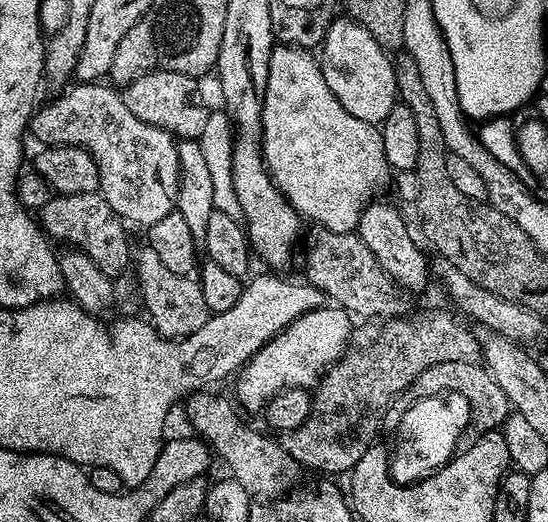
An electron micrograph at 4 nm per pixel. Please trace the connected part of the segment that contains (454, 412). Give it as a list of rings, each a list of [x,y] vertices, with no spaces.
[[[448,392],[444,395],[423,395],[416,398],[416,402],[410,405],[402,414],[398,424],[398,440],[395,450],[390,456],[390,478],[399,486],[409,486],[430,477],[440,467],[446,465],[457,451],[456,444],[471,425],[473,414],[471,405],[464,396],[459,393]]]

